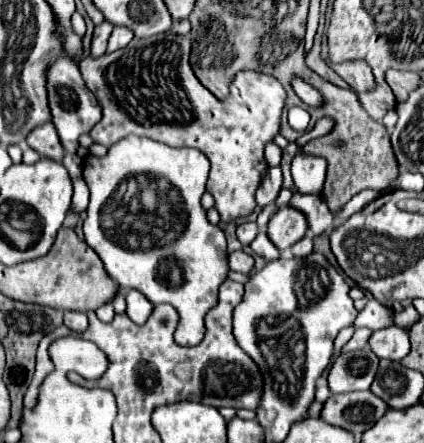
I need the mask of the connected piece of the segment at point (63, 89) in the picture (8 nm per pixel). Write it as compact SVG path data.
M67 54L57 56L55 62L51 64L51 70L47 76L47 90L49 90L49 106L51 106L51 114L53 114L53 124L59 132L61 144L65 148L63 166L69 170L69 176L73 180L73 188L75 188L73 210L83 212L89 204L89 190L87 190L87 184L83 182L83 158L77 156L79 136L89 134L91 128L101 120L101 106L99 106L97 98L91 94L91 90L85 86L79 66Z

